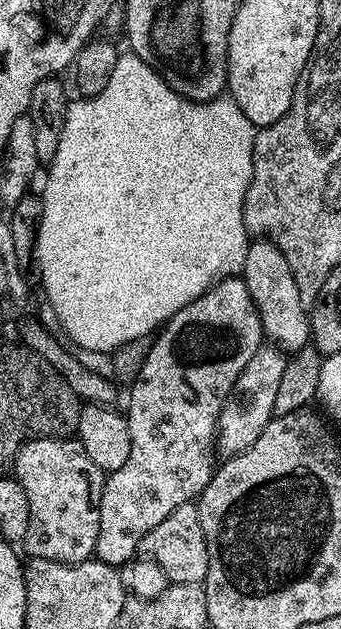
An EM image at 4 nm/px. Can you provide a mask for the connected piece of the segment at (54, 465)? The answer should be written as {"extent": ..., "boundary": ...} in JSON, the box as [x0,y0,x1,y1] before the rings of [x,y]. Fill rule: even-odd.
{"extent":[16,437,105,562],"boundary":[[[75,437],[71,438],[33,438],[25,441],[20,450],[16,453],[16,466],[20,470],[20,476],[16,480],[20,483],[22,492],[26,492],[26,500],[30,508],[30,516],[28,517],[28,527],[26,528],[26,536],[22,543],[22,550],[29,559],[45,558],[51,562],[87,562],[96,553],[96,541],[98,540],[98,520],[100,519],[100,497],[104,491],[105,471],[98,468],[98,464],[94,464],[94,460],[90,460],[90,456],[86,456],[86,448],[83,442]]]}

